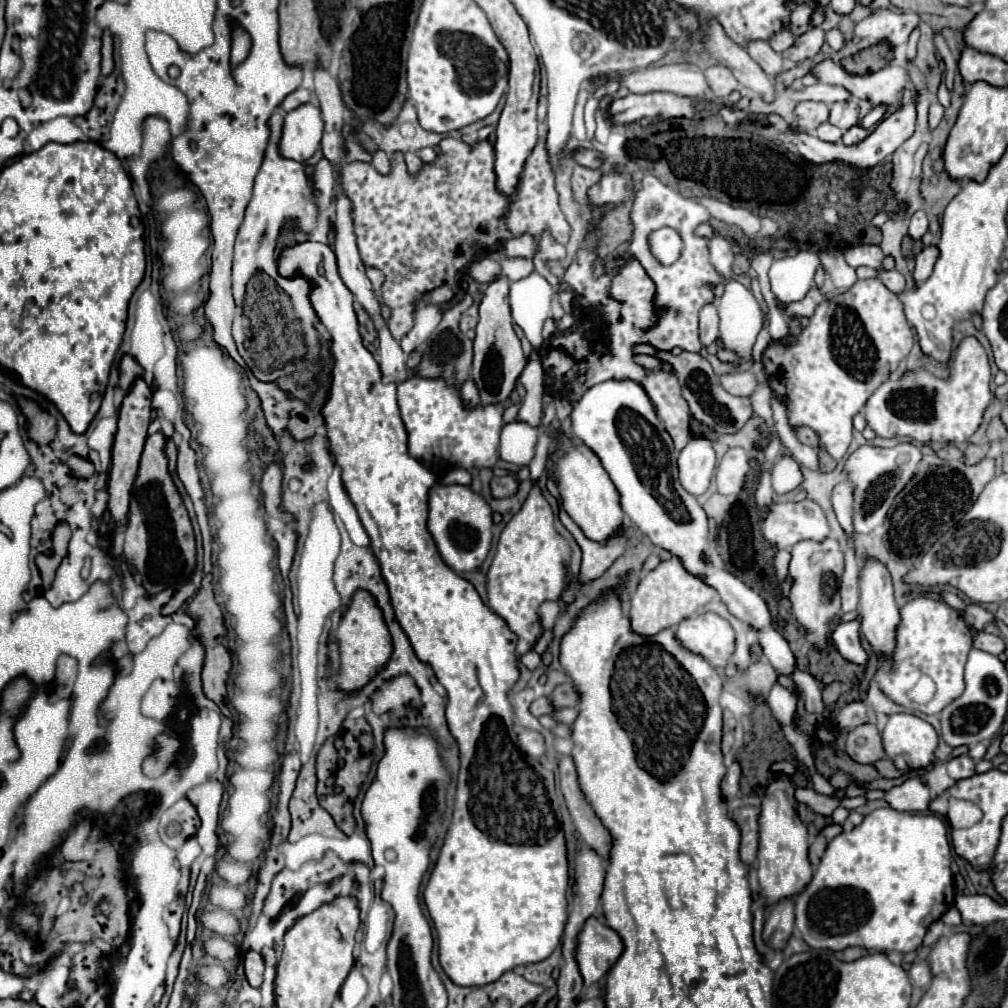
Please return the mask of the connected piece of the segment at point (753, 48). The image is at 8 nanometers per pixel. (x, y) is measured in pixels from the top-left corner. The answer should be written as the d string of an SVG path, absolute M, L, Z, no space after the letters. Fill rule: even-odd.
M748 41L746 51L770 77L784 71L784 59L766 41Z

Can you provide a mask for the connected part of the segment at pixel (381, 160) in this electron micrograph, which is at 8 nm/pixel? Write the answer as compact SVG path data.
M376 151L372 153L372 165L380 171L380 173L388 173L390 171L390 159L384 151Z

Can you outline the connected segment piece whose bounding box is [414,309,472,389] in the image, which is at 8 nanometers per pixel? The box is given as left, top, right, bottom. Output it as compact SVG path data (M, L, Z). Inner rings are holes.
M450 309L444 313L440 325L430 335L428 347L422 353L422 361L414 369L414 375L430 377L430 379L442 377L448 385L454 385L456 389L460 389L462 383L468 381L470 367L472 367L472 341L460 331L460 313L462 311L458 311L458 309Z

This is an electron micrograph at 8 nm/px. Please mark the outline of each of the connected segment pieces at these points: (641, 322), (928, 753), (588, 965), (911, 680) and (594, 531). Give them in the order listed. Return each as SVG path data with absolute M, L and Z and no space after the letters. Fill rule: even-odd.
M616 255L612 257L604 271L612 277L610 279L610 287L608 287L608 295L616 301L622 303L622 317L626 321L630 321L636 329L640 329L642 333L646 333L648 329L652 329L652 325L656 325L656 317L658 317L658 309L654 305L654 297L656 297L656 285L654 281L646 275L644 267L634 259L634 257L624 257L624 255Z
M910 713L888 715L882 741L886 755L898 769L932 769L938 735L928 721Z
M588 917L584 927L578 933L576 943L576 963L584 977L584 985L592 985L600 981L608 969L622 955L624 945L616 931L600 923L596 917Z
M928 597L910 599L900 609L900 625L896 629L896 649L892 651L892 655L878 659L876 681L884 691L884 695L894 703L906 709L922 711L926 715L938 715L948 703L952 703L964 691L964 663L972 649L972 641L974 641L972 627L964 623L964 619L956 609L948 607L940 599L928 599Z
M562 429L550 431L550 437L558 443L558 461L556 461L558 481L556 483L562 499L562 509L580 525L580 529L588 539L604 543L608 537L616 533L616 529L622 523L626 523L626 513L620 507L620 497L614 483L610 481L596 453L592 453L592 449L588 449L582 441L568 437Z

